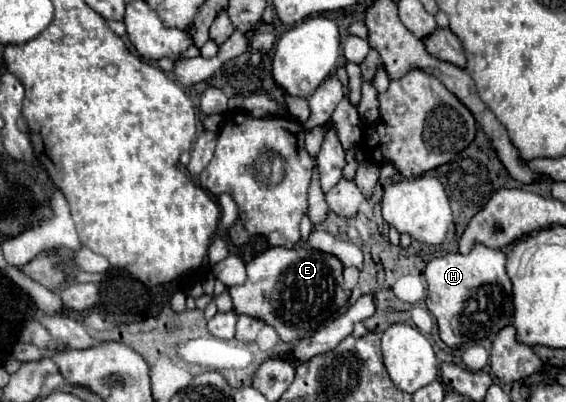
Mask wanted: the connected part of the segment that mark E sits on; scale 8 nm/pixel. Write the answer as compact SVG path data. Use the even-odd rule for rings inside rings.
M310 246L296 248L268 248L248 262L248 278L242 286L228 288L234 310L252 318L260 318L274 326L284 342L300 340L316 332L324 322L332 320L338 310L350 298L350 292L342 290L344 264L326 252Z

